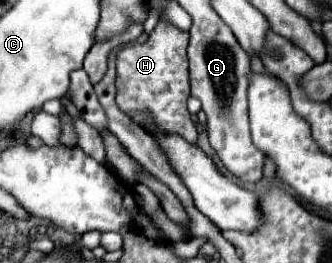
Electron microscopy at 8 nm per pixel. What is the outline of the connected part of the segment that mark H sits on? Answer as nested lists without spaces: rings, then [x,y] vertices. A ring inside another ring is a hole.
[[[159,21],[149,33],[149,39],[141,45],[123,47],[117,53],[117,107],[131,119],[135,113],[151,115],[151,121],[159,131],[171,131],[197,145],[197,127],[187,111],[189,99],[189,67],[187,67],[187,43],[189,33],[177,29],[167,21]]]

